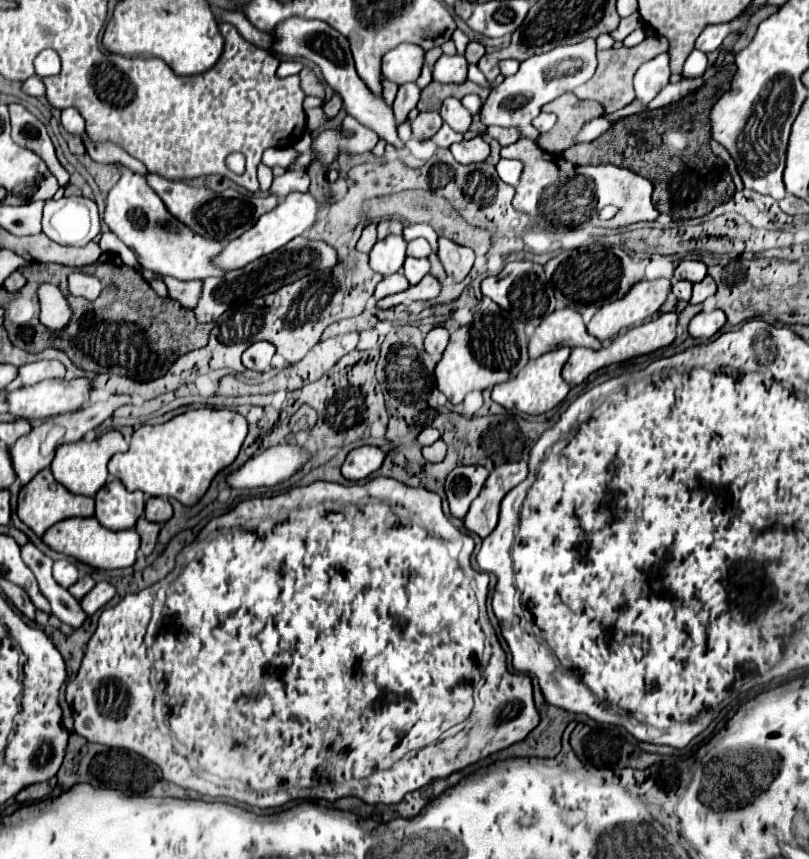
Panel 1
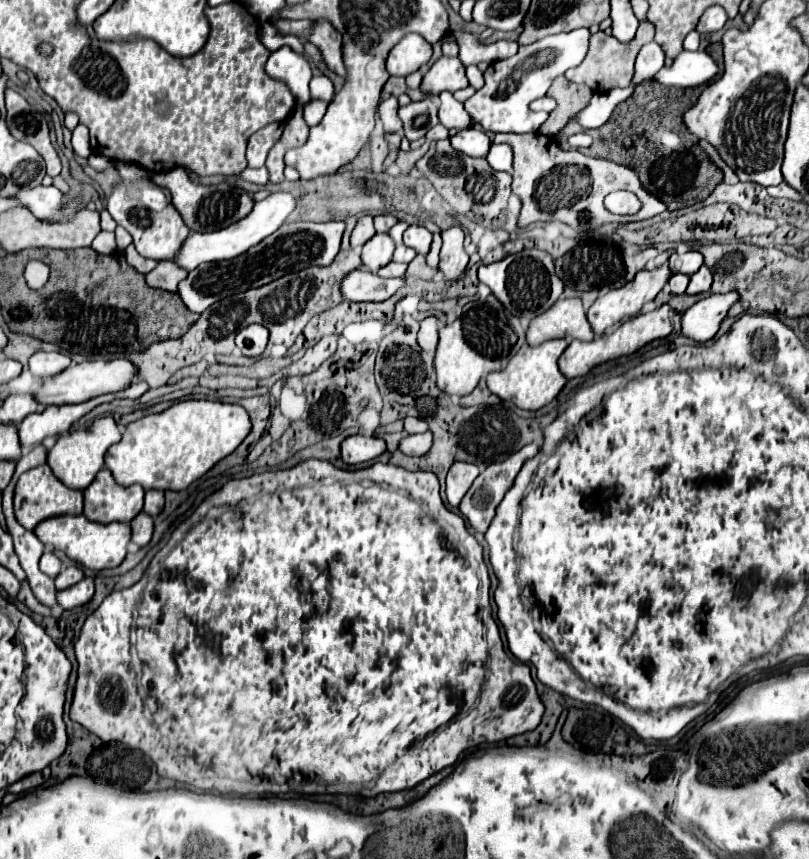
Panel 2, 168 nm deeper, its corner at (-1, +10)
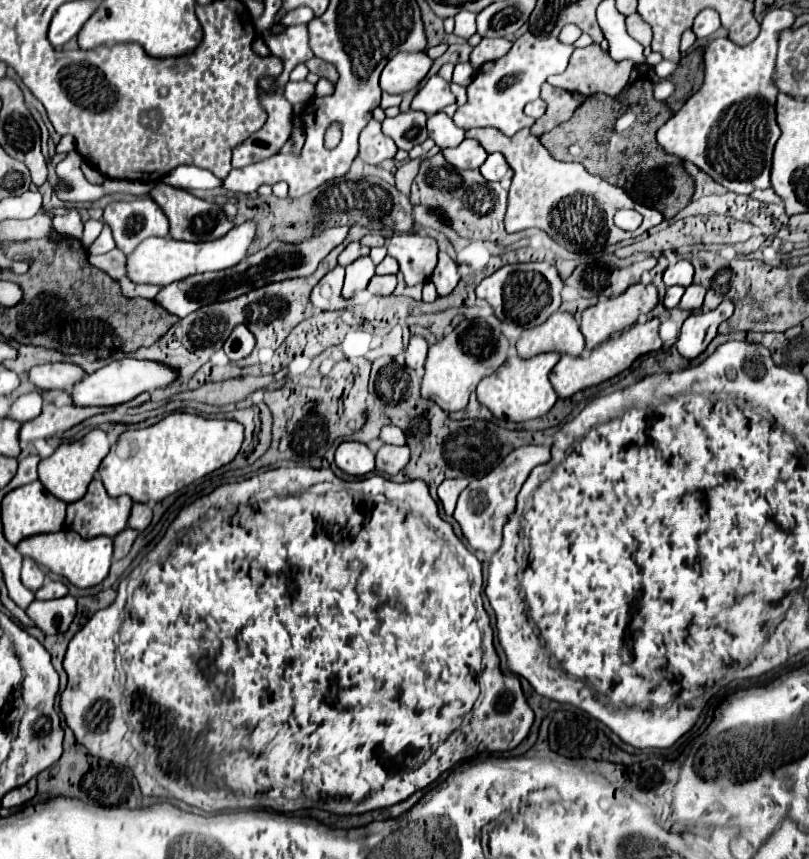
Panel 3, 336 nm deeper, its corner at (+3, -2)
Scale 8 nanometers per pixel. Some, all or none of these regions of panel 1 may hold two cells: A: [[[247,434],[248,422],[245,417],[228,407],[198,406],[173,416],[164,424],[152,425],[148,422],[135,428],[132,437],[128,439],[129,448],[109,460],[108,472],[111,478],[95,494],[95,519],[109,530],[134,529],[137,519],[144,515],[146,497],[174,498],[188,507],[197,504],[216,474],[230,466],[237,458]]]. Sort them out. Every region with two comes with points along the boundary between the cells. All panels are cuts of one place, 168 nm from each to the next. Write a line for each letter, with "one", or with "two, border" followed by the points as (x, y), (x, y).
A: two, border (111, 478), (116, 478), (129, 491), (139, 490), (146, 496)

